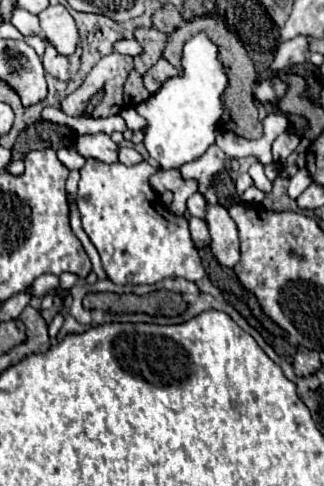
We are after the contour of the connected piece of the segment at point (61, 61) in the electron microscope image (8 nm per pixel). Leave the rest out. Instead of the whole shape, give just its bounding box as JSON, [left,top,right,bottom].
[43,45,81,81]

